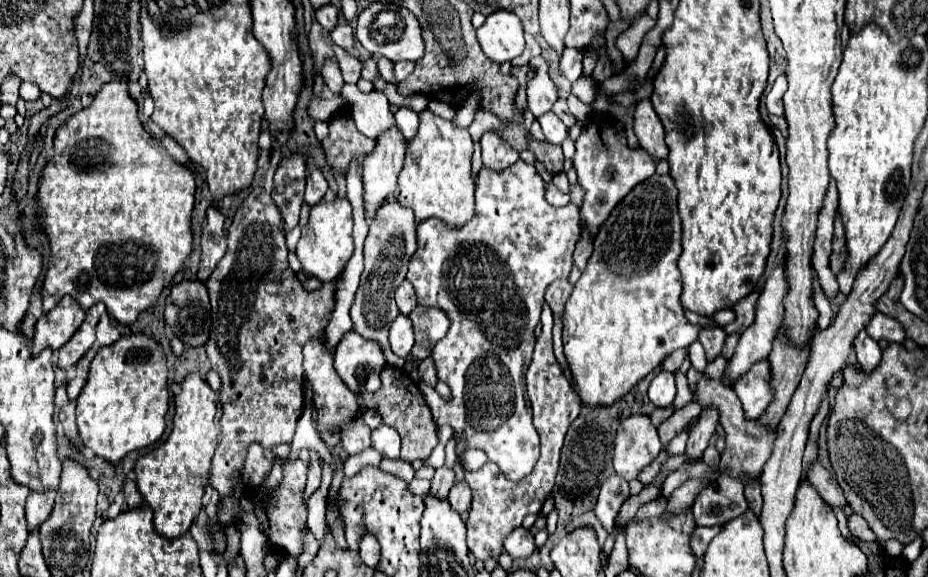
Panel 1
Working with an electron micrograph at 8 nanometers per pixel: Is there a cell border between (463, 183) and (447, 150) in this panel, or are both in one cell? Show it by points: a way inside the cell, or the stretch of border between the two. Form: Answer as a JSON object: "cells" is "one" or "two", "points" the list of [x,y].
{"cells":"one","points":[[460,185]]}

